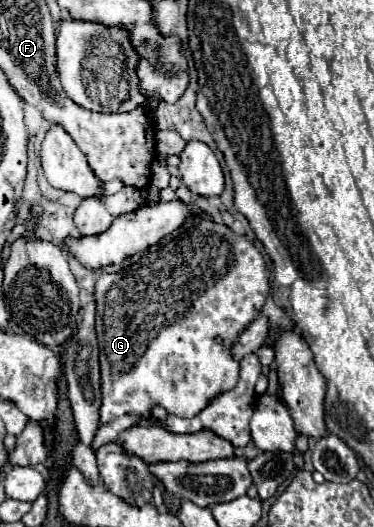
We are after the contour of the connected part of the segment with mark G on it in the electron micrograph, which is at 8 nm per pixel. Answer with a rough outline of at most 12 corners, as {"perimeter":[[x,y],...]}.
{"perimeter":[[199,221],[95,285],[99,421],[195,417],[269,269]]}

